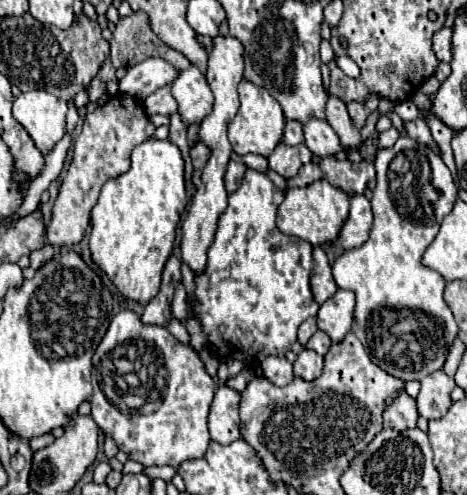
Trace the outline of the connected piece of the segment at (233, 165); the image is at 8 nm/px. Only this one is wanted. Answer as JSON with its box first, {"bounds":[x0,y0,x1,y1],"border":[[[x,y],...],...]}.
{"bounds":[226,162,246,194],"border":[[[232,162],[228,164],[228,170],[226,170],[226,190],[228,194],[232,194],[238,186],[240,186],[240,180],[244,178],[244,172],[246,172],[246,166],[244,164],[238,164],[238,162]]]}

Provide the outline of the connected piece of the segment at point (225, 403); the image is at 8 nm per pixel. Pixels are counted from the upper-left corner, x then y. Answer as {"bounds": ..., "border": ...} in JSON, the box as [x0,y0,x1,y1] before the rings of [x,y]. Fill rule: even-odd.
{"bounds":[208,386,240,446],"border":[[[218,386],[208,416],[208,430],[214,442],[226,446],[240,438],[238,404],[240,404],[240,394],[236,390]]]}

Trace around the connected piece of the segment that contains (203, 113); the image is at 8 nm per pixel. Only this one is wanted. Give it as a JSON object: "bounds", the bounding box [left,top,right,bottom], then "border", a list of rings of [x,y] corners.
{"bounds":[170,66,214,124],"border":[[[190,66],[188,70],[182,70],[170,88],[172,96],[178,100],[180,114],[186,124],[200,122],[208,116],[208,112],[212,112],[214,94],[208,88],[208,80],[200,68]]]}

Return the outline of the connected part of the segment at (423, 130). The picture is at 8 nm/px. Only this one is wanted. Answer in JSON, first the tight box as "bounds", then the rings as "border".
{"bounds":[404,118,442,154],"border":[[[418,118],[418,120],[414,120],[414,122],[404,122],[404,126],[406,126],[408,136],[410,136],[412,140],[416,140],[418,144],[428,144],[428,148],[432,148],[436,154],[442,154],[440,148],[438,148],[438,144],[434,142],[434,138],[432,138],[432,134],[430,134],[426,122],[424,122],[422,118]]]}

